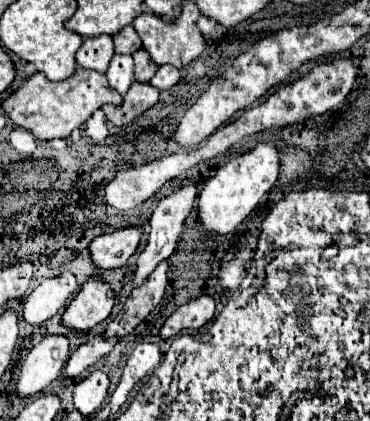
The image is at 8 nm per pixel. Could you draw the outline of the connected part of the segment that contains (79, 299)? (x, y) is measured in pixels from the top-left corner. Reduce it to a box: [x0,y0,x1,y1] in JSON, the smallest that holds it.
[61,279,113,333]

